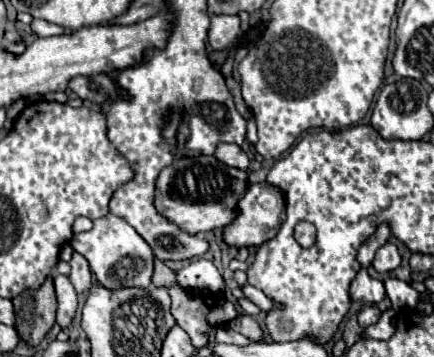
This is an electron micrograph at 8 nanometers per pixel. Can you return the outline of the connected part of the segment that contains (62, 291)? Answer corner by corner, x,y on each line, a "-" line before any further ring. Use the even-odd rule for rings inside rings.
55,275
55,289
57,289
57,323
61,327
67,327
77,311
77,293
69,281
69,277
65,275

